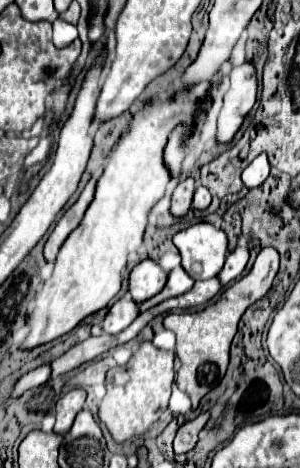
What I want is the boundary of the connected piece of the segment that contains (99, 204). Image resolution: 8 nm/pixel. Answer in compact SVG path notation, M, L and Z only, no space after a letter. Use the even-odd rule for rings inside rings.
M193 88L171 90L163 98L147 100L143 110L139 114L133 114L133 118L131 118L129 126L125 128L125 132L121 134L119 142L107 154L103 174L99 176L99 180L95 184L95 196L81 220L81 224L63 242L63 246L57 254L57 260L55 260L53 276L49 282L43 284L43 290L35 298L35 302L37 302L35 310L29 314L31 332L29 332L27 340L23 342L23 348L31 350L39 344L51 342L51 340L71 332L83 318L105 308L117 296L117 292L121 290L121 272L127 264L127 256L129 256L129 252L135 252L143 244L147 214L165 196L165 190L171 182L171 172L167 170L167 166L163 162L163 148L169 140L169 134L177 126L183 126L183 124L193 126L193 120L197 122L199 116L207 108L211 108L211 102L213 102L213 92L197 94Z

